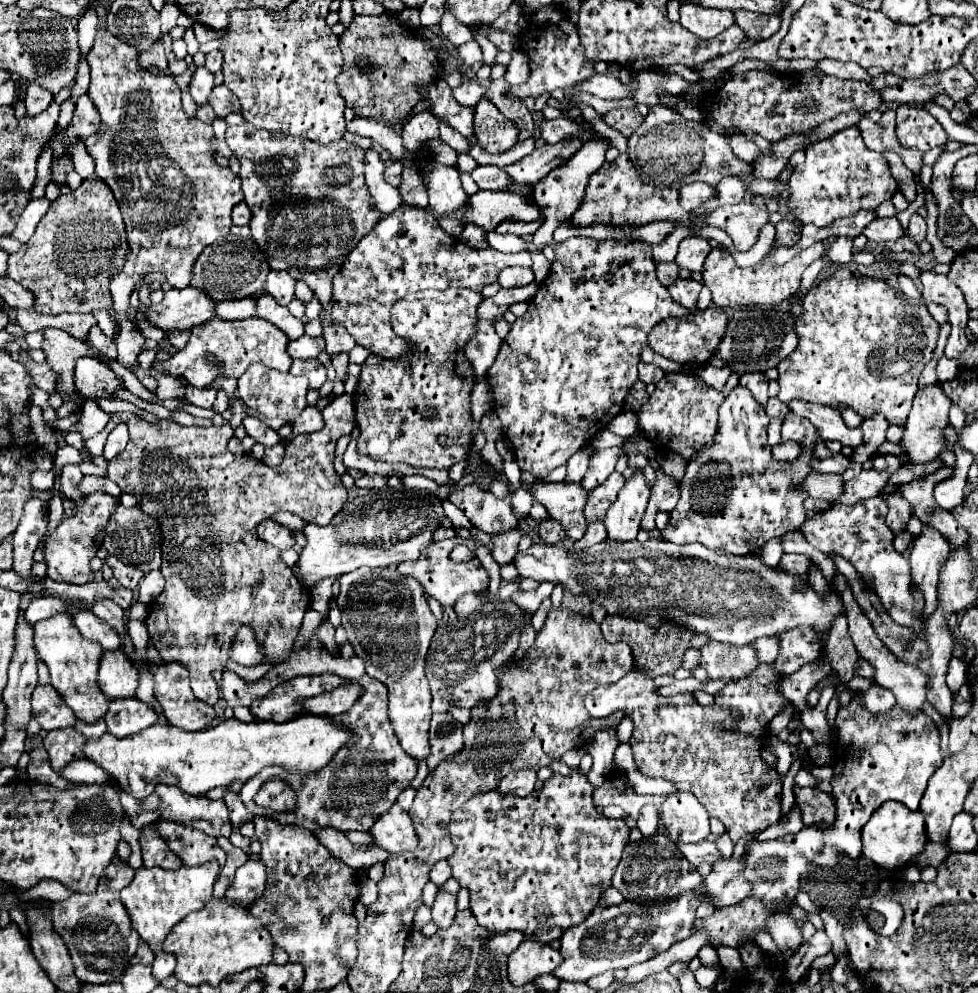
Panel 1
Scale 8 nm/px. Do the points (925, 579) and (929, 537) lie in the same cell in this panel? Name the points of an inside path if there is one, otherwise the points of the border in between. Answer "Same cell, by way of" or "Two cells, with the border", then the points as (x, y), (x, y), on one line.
Same cell, by way of (929, 577)

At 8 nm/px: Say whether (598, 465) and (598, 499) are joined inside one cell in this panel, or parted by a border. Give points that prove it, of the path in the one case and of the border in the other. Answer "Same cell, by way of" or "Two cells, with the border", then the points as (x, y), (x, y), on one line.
Two cells, with the border (588, 493), (591, 492), (593, 488), (596, 488), (597, 486), (604, 484), (605, 480), (615, 471)

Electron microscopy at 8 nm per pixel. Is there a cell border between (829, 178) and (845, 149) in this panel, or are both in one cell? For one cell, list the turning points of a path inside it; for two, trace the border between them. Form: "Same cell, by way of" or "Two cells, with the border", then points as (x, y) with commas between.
Same cell, by way of (841, 165)

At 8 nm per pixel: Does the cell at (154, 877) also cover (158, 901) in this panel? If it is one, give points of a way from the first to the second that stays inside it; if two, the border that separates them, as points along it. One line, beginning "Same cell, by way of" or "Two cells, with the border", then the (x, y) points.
Same cell, by way of (145, 886)

